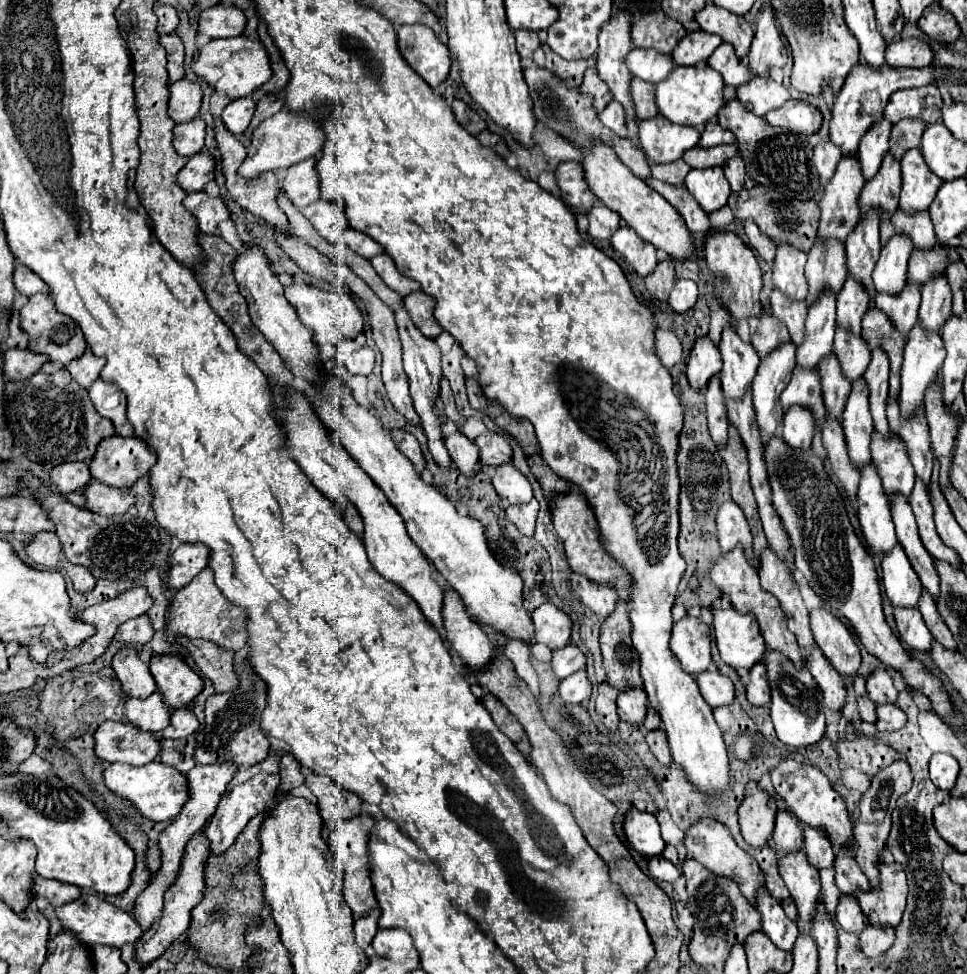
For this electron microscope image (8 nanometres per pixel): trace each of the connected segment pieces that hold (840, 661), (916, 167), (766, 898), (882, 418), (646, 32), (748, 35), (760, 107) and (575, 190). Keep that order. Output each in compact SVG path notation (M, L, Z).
M826 608L810 612L810 626L818 648L840 676L856 676L860 668L860 650L846 624Z
M912 148L904 154L902 162L902 192L900 192L900 210L906 214L924 212L934 200L934 192L942 186L942 180L928 170L918 148Z
M760 890L756 898L756 908L762 916L762 932L784 952L794 950L794 942L800 936L796 922L792 922L778 900L774 900L768 890Z
M872 350L872 362L864 374L870 390L870 414L874 418L874 430L884 438L890 436L886 422L886 398L888 398L888 358L882 350Z
M662 12L644 14L632 26L632 44L636 48L652 48L668 56L684 36L686 36L684 26Z
M708 4L704 10L696 14L696 22L704 32L712 32L720 36L724 42L730 42L736 50L736 56L740 56L742 62L746 62L750 42L754 38L752 28L742 16L736 16L724 8L718 8L714 4Z
M752 78L748 84L738 88L738 100L750 112L758 116L766 116L770 110L776 110L784 102L792 100L792 96L782 84L770 78Z
M562 162L554 174L556 174L556 184L562 192L562 200L568 206L580 212L588 212L590 206L598 202L598 198L590 192L584 180L584 170L580 162Z

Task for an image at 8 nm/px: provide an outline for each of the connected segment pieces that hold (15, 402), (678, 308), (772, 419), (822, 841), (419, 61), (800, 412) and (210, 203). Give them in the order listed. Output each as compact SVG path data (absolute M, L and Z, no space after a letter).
M4 350L2 374L6 380L18 380L8 382L4 390L4 418L8 430L12 430L12 436L16 438L16 450L46 470L72 460L88 462L98 442L114 434L114 426L102 416L98 422L98 412L88 398L88 390L80 388L68 370L62 368L52 374L40 370L46 360L44 354L30 350Z
M676 280L674 288L672 288L672 292L670 292L668 304L672 306L674 312L684 314L684 312L688 312L688 310L694 306L696 296L698 296L696 282L692 282L692 280Z
M786 342L772 354L762 358L758 374L752 382L752 404L756 412L756 422L764 438L778 434L784 410L780 406L780 394L790 382L790 374L796 366L794 360L796 346Z
M804 826L804 852L810 866L814 866L816 870L834 866L834 848L830 840L822 834L822 830Z
M400 26L398 46L404 60L428 82L428 86L436 88L446 80L452 64L450 52L448 46L428 26Z
M792 406L782 424L782 436L784 442L788 442L790 448L798 452L806 452L812 444L812 434L814 434L814 418L810 410L804 406Z
M190 192L184 198L184 208L196 218L198 228L206 234L218 234L218 224L230 218L222 198L210 198L206 192Z

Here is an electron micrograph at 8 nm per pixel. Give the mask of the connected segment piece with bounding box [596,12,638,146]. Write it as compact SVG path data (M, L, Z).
M620 12L616 18L612 18L610 22L606 22L602 28L600 28L600 36L598 36L598 52L596 52L596 70L600 74L600 78L604 80L604 84L610 88L612 96L616 102L620 102L626 110L626 124L628 124L628 140L638 146L638 118L636 118L636 110L632 106L632 96L630 96L630 72L624 64L624 58L626 54L632 50L632 44L630 44L630 14L628 12Z

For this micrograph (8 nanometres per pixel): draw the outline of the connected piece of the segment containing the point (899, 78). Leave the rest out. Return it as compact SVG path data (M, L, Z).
M854 66L840 90L840 94L834 98L834 110L832 110L832 122L830 122L830 142L834 142L844 156L854 156L860 144L860 138L882 120L884 106L888 98L898 90L908 88L920 88L930 84L936 78L936 70L932 66L920 68L920 70L892 70L890 66L882 66L880 70L872 70L870 66Z

